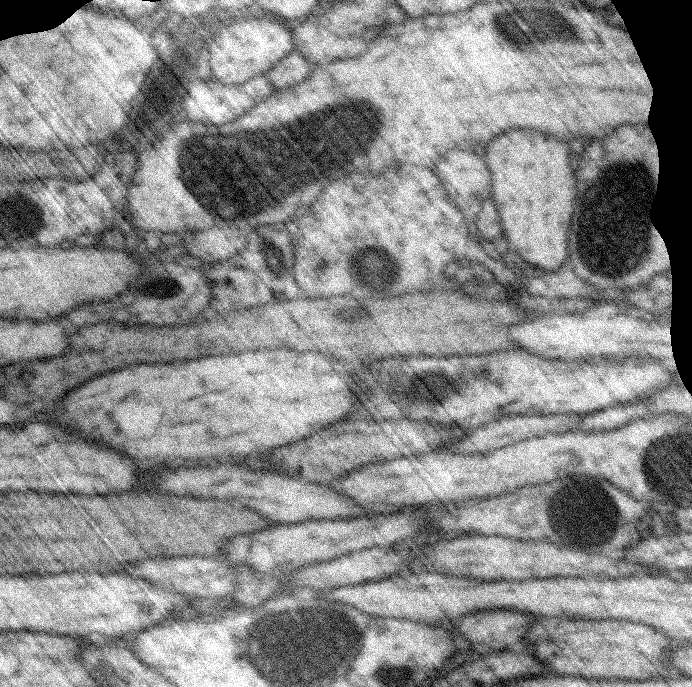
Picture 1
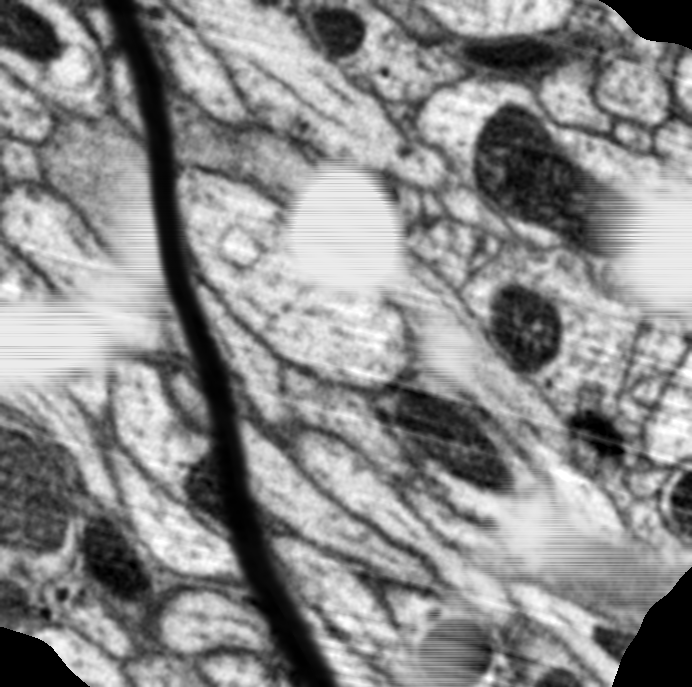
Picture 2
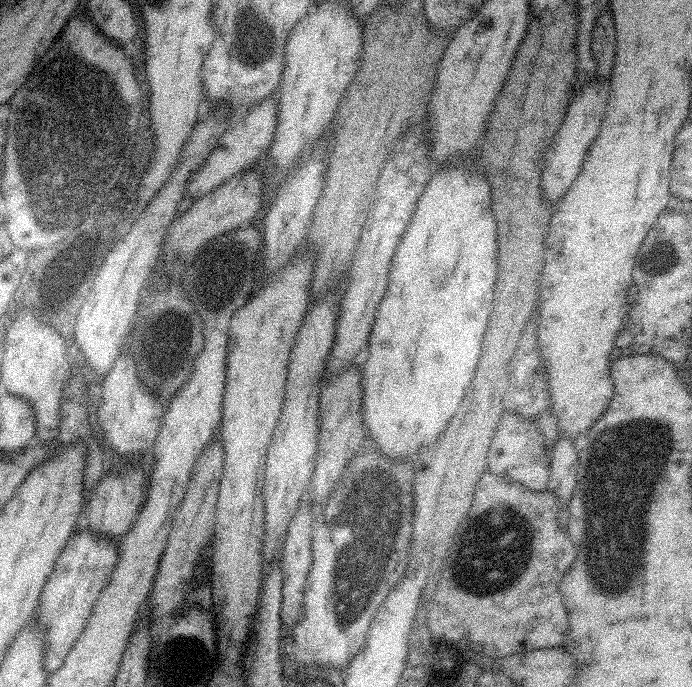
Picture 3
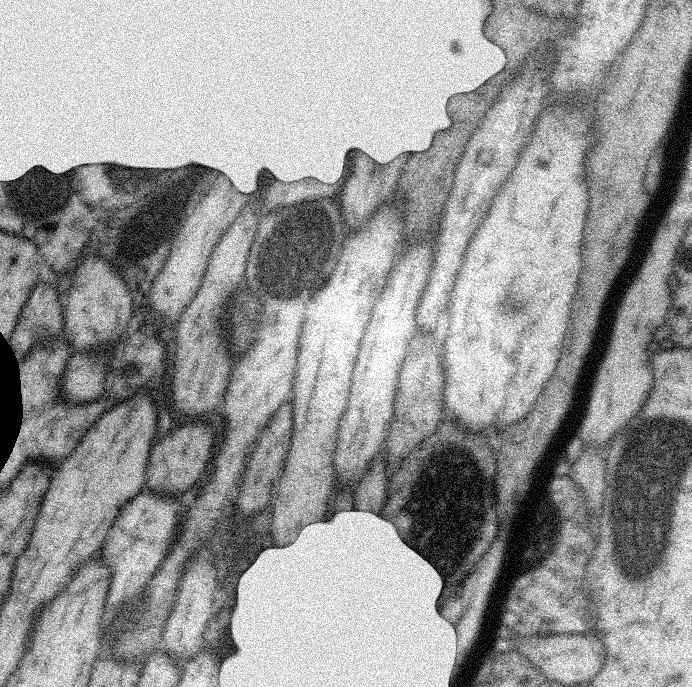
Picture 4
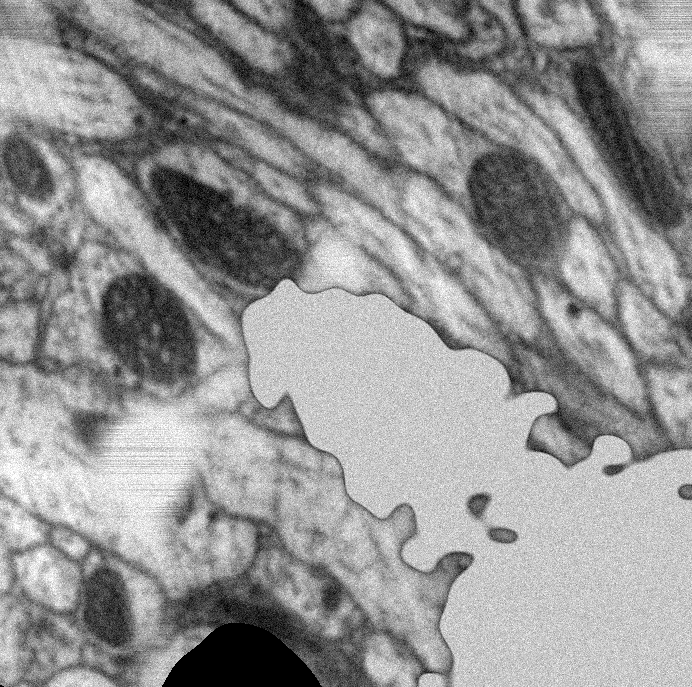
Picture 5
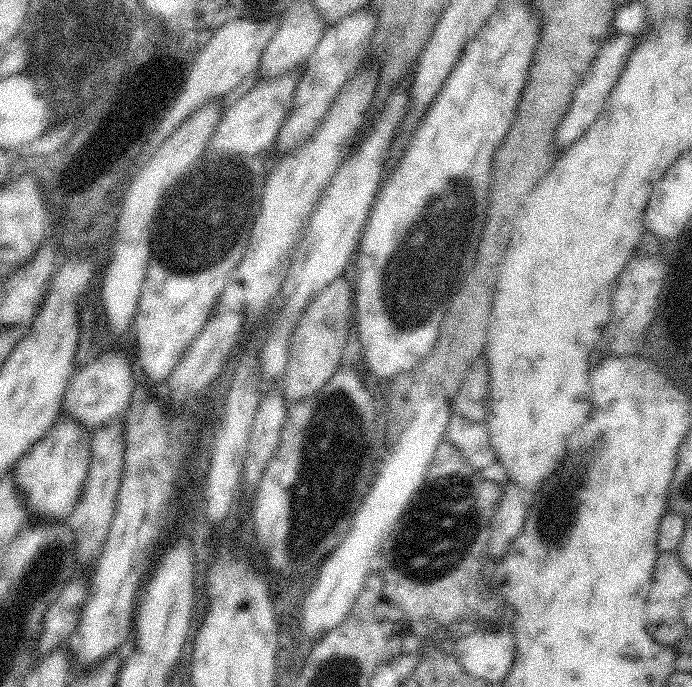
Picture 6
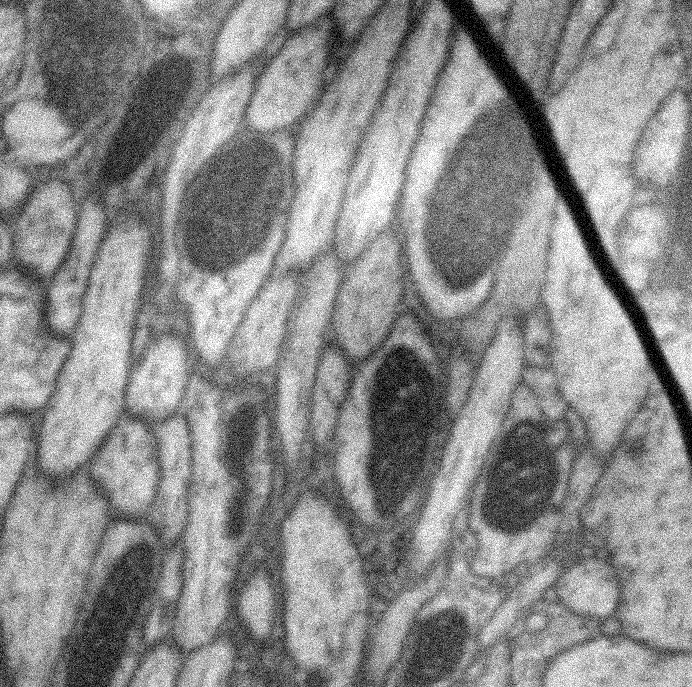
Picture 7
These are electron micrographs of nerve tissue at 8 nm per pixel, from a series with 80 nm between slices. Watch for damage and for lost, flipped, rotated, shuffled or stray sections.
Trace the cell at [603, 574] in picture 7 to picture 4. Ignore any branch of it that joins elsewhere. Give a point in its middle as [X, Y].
[568, 659]

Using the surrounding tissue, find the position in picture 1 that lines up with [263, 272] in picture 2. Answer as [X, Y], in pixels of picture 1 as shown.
[166, 415]

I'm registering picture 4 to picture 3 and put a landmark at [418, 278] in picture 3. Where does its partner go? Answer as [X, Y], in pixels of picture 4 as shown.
[493, 272]

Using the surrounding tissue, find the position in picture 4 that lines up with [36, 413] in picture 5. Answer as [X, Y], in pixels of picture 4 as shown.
[648, 606]

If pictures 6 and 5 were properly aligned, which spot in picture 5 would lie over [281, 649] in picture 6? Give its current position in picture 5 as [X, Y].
[85, 143]

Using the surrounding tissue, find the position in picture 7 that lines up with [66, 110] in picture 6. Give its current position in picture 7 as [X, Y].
[80, 126]

